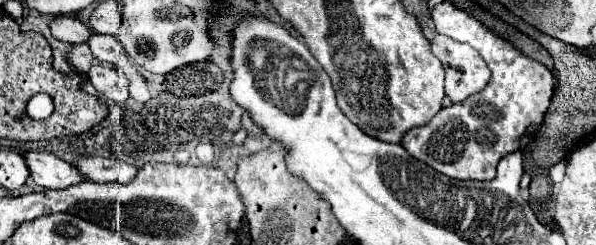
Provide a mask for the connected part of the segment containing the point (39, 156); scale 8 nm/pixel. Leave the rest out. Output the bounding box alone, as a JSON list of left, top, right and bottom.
[26,153,86,189]

